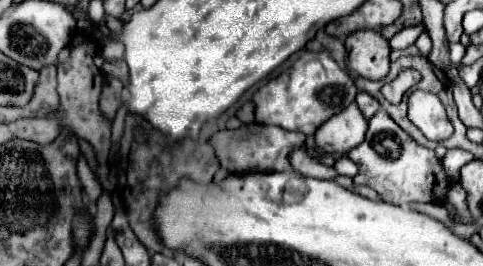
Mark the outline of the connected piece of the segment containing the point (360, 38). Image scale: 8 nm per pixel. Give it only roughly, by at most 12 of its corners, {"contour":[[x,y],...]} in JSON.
{"contour":[[374,29],[346,37],[346,67],[384,79],[390,43]]}

